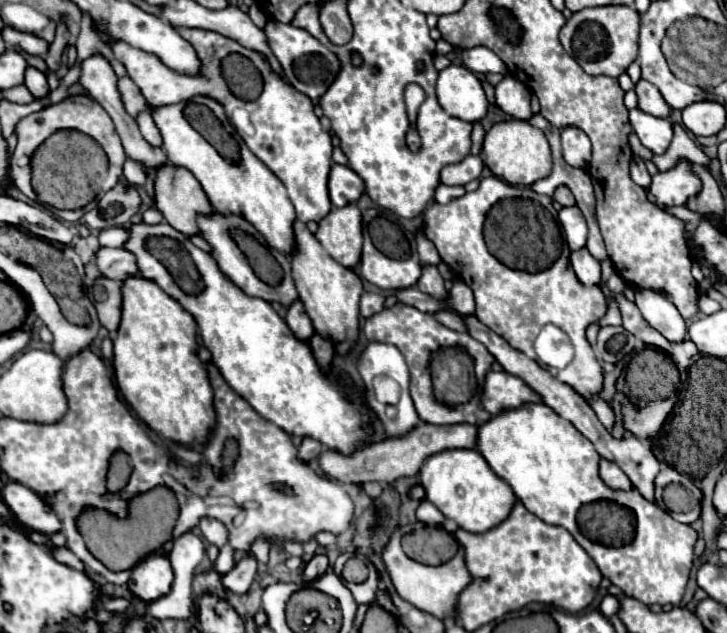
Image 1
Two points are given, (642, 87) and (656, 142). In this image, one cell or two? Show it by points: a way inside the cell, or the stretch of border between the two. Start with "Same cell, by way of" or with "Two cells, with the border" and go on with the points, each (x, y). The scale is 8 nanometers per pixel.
Two cells, with the border (637, 107), (640, 110), (642, 110), (642, 112), (646, 112), (646, 114), (651, 114), (652, 116), (656, 116), (656, 118), (669, 119)

